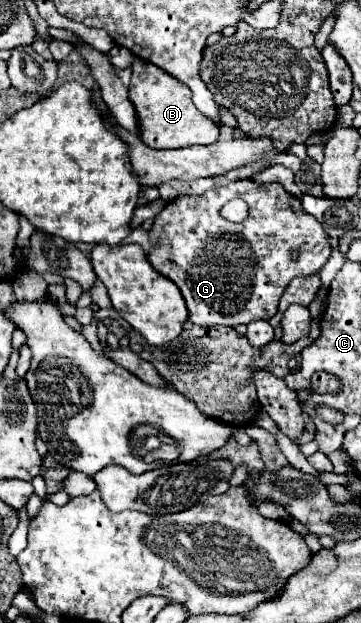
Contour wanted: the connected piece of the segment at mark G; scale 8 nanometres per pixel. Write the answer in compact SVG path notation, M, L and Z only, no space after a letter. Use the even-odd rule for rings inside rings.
M254 180L216 186L202 196L176 196L164 206L150 228L150 242L154 244L156 240L160 240L162 246L148 250L150 264L180 288L190 312L190 322L200 326L236 326L254 320L270 320L278 312L278 302L288 282L296 276L316 274L332 252L328 234L324 234L324 228L316 218L304 212L300 198L288 194L280 184L262 186ZM232 198L242 198L250 206L248 218L240 224L220 216L222 206ZM294 252L298 252L296 260L292 258Z

